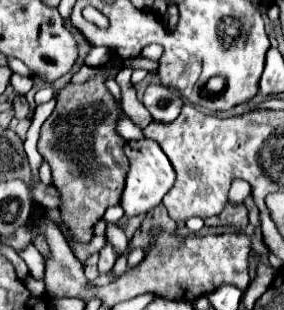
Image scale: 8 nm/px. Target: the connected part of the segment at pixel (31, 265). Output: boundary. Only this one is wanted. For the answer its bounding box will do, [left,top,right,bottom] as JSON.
[20,248,44,280]

